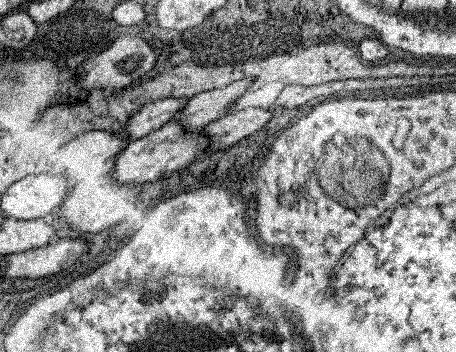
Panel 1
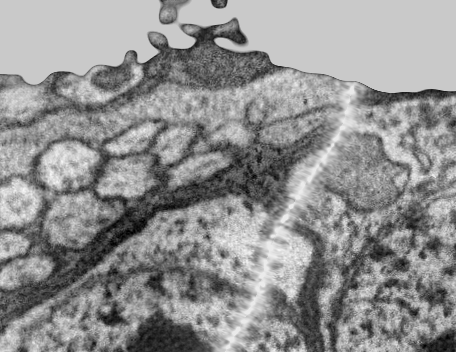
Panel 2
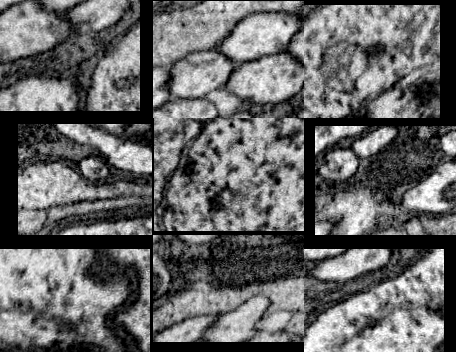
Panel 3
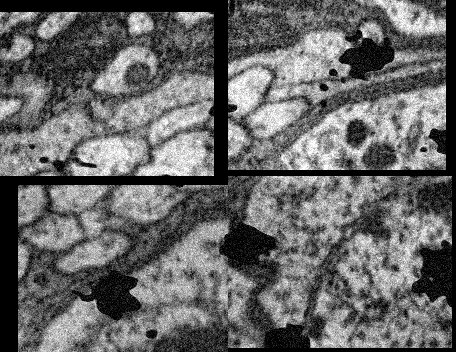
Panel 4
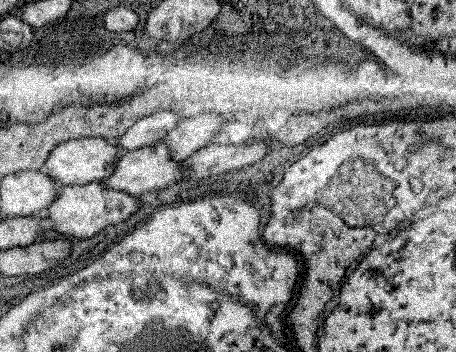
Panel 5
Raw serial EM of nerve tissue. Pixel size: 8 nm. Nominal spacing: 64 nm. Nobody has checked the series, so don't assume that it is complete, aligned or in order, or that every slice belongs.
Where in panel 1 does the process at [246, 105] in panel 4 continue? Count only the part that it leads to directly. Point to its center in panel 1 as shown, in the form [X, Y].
[203, 110]

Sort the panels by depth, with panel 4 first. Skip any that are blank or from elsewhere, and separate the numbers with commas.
4, 3, 1, 5, 2

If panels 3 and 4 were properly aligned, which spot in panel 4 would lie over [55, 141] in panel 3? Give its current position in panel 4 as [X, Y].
[335, 9]

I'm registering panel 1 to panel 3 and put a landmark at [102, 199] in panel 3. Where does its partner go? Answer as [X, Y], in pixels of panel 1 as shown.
[379, 76]

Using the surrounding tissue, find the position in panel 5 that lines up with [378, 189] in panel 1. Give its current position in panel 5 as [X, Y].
[378, 209]

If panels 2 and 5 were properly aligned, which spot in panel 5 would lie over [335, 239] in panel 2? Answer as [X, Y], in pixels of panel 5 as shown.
[326, 257]

